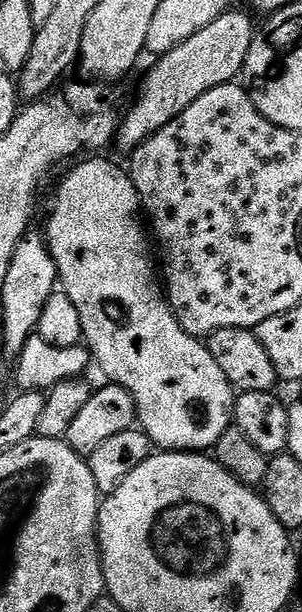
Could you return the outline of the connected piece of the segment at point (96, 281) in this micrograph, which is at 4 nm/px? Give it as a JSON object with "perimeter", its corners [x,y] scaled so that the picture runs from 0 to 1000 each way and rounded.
{"perimeter":[[[305,255],[295,265],[278,265],[268,271],[252,271],[199,297],[199,306],[185,310],[185,325],[172,330],[172,351],[159,356],[159,382],[152,381],[152,400],[172,415],[172,423],[185,426],[185,451],[205,477],[232,484],[232,492],[245,503],[258,503],[258,518],[272,523],[272,542],[278,544],[272,559],[285,567],[301,590],[331,596],[331,605],[348,611],[354,623],[374,631],[417,634],[434,644],[450,662],[450,688],[460,701],[503,721],[507,730],[543,739],[689,739],[712,730],[715,721],[748,706],[755,698],[775,690],[775,639],[765,627],[748,621],[748,613],[735,609],[735,601],[709,590],[709,582],[695,582],[685,564],[666,554],[646,552],[636,546],[619,546],[589,529],[576,510],[556,500],[556,489],[536,472],[533,456],[523,453],[523,441],[503,436],[510,415],[490,410],[497,389],[483,381],[480,364],[470,361],[470,338],[464,322],[437,299],[434,283],[397,271],[381,271],[371,265],[331,258],[344,255]]]}

